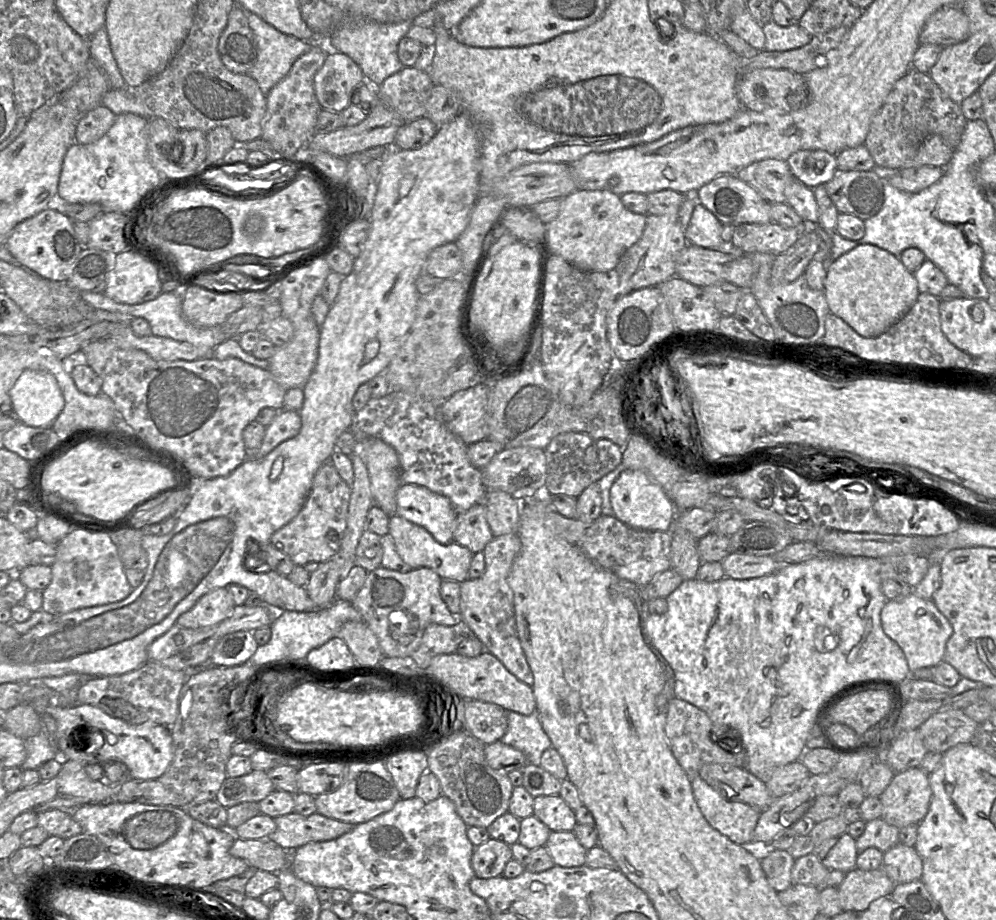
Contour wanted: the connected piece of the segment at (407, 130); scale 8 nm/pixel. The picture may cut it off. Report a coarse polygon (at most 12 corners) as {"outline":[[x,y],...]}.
{"outline":[[427,117],[403,123],[394,145],[405,150],[428,143],[438,126]]}

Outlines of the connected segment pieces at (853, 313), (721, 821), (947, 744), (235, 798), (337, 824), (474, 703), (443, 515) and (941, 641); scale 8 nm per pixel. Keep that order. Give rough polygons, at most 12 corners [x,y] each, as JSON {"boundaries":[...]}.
{"boundaries":[[[872,244],[827,263],[830,313],[862,337],[886,332],[919,293]],[[691,779],[708,823],[736,844],[752,842],[761,811]],[[963,709],[935,713],[918,730],[928,752],[970,743],[979,726]],[[267,771],[227,777],[215,800],[259,803],[275,790]],[[319,813],[274,818],[267,839],[286,851],[328,841],[354,825]],[[463,700],[464,731],[484,745],[501,739],[507,711]],[[402,483],[396,515],[453,541],[458,512],[447,497]],[[913,590],[887,600],[885,634],[910,672],[944,661],[953,627]]]}

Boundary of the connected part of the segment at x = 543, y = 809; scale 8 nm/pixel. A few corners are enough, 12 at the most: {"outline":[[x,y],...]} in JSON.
{"outline":[[558,795],[534,798],[533,815],[551,831],[572,831],[575,811]]}

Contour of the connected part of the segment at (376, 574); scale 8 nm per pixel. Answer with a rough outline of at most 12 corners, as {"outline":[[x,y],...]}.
{"outline":[[426,567],[368,572],[351,603],[383,656],[411,656],[458,617]]}

